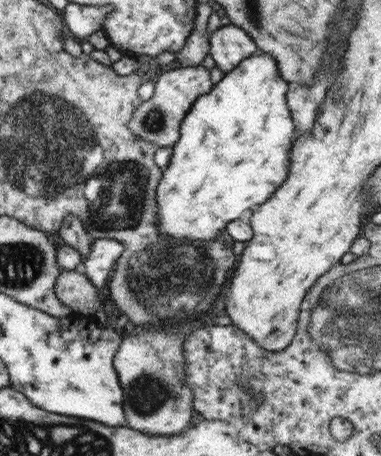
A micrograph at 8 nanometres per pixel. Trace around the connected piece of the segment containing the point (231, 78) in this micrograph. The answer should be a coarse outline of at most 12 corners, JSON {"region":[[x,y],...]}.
{"region":[[254,54],[191,105],[156,189],[212,241],[285,180],[290,84]]}

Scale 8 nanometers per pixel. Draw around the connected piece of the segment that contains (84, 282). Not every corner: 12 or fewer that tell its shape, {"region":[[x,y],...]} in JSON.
{"region":[[80,270],[58,274],[54,293],[76,314],[101,307],[95,286]]}

